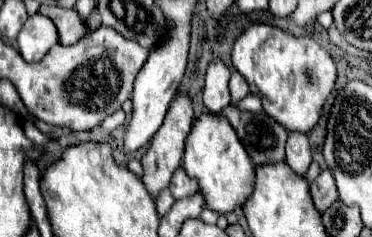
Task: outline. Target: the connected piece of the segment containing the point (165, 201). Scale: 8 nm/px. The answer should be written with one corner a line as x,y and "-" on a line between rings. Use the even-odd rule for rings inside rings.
168,188
163,189
159,193
159,196
156,201
156,209
157,209
157,212
160,216
160,218
162,218
162,216
165,216
166,212
168,212
168,210
170,210
170,208
172,207
172,204
174,204
174,202
175,202
174,199
175,198
172,196
172,194

